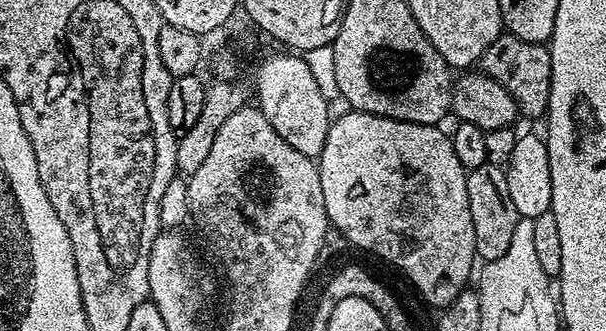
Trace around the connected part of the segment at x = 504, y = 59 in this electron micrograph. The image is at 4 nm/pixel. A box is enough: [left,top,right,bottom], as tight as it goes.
[479,32,551,118]

